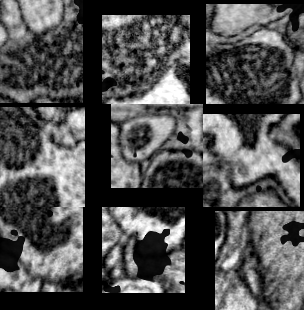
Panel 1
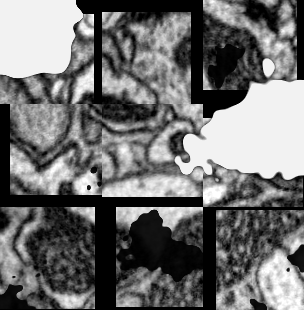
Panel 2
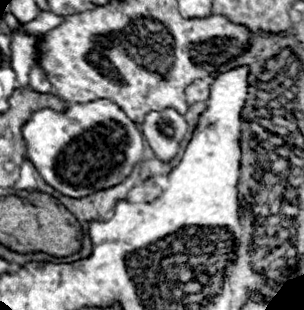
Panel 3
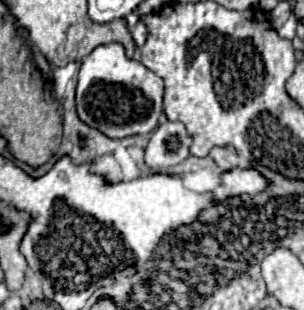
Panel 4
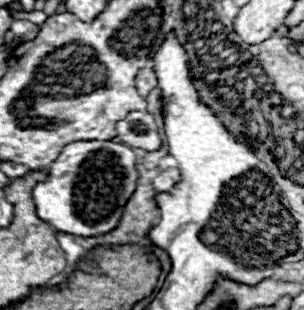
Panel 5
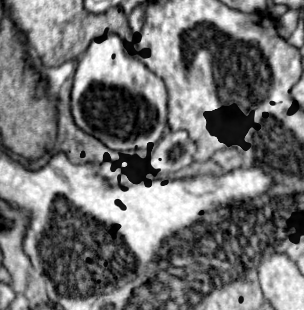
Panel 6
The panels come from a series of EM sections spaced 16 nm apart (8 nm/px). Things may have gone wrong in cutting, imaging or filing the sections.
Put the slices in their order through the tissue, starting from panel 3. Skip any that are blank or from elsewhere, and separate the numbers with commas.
3, 5, 6, 4, 1, 2

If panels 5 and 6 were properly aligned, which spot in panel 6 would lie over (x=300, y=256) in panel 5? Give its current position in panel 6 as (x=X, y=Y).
(x=51, y=297)

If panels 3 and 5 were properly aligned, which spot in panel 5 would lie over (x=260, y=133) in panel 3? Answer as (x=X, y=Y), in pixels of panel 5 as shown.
(x=217, y=77)

